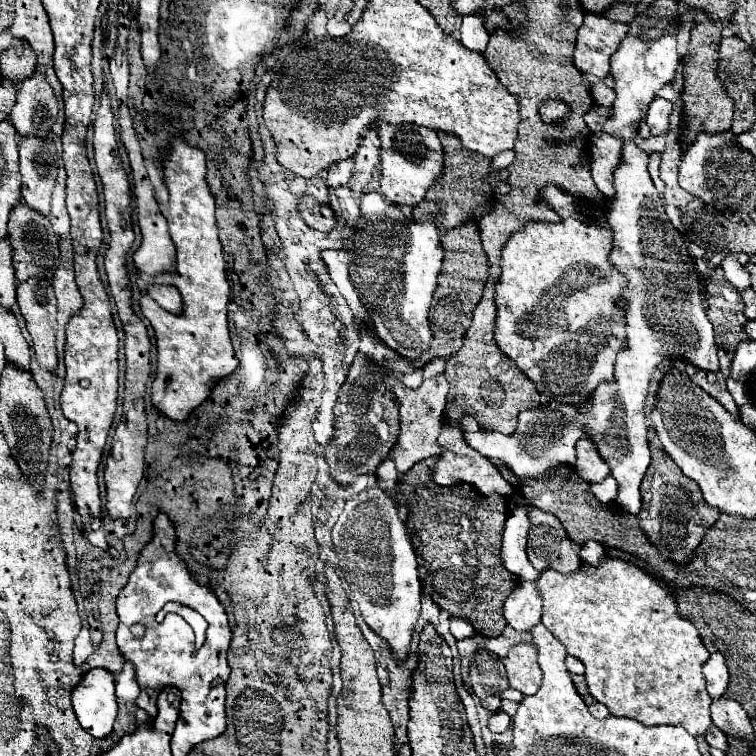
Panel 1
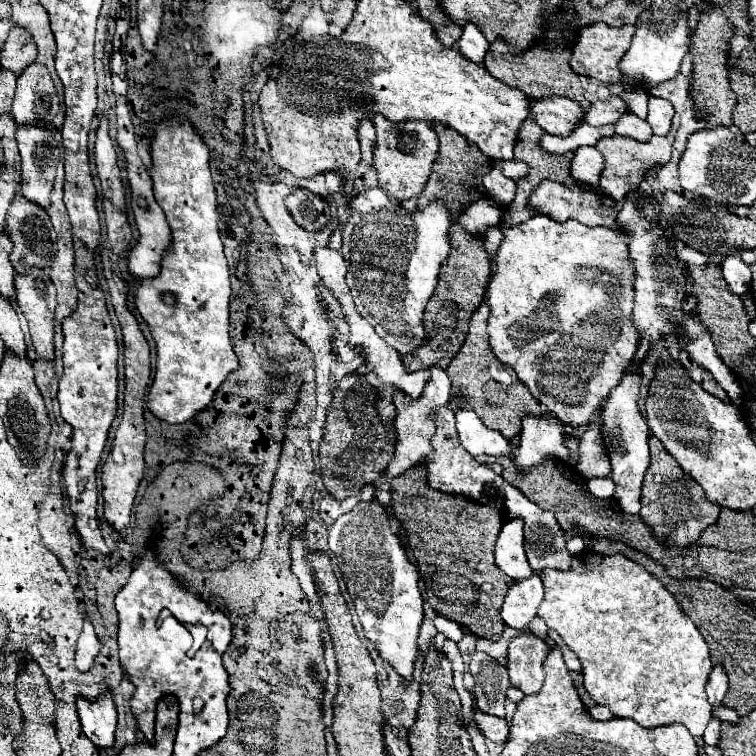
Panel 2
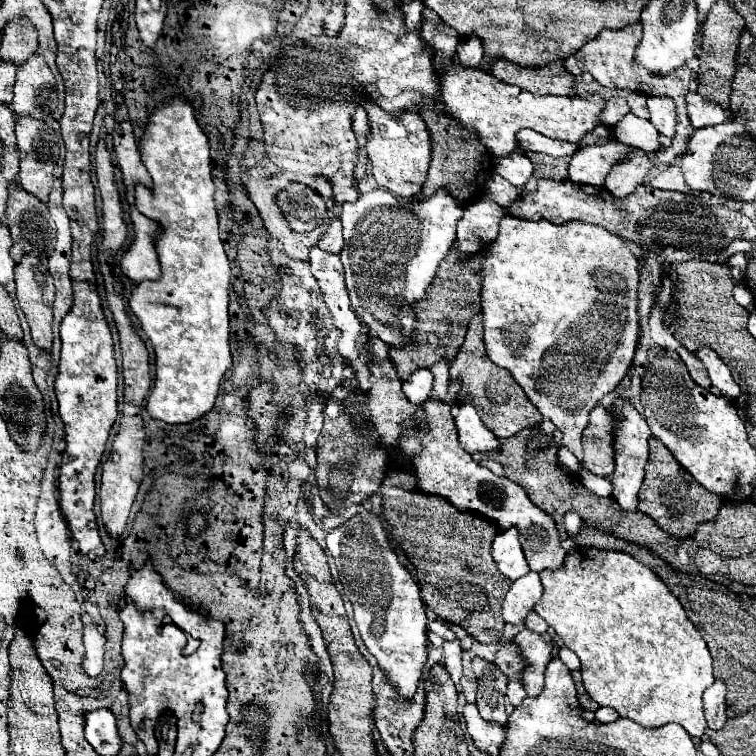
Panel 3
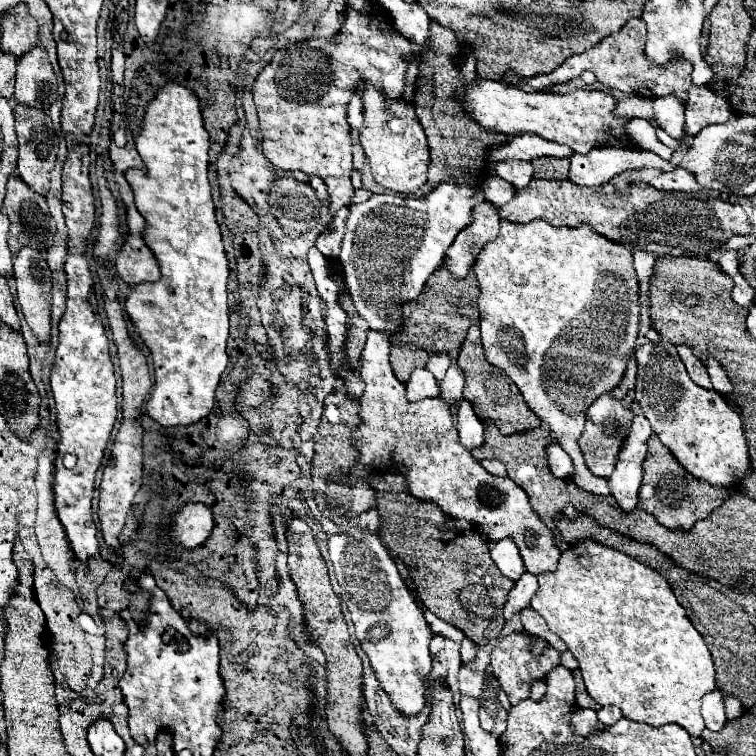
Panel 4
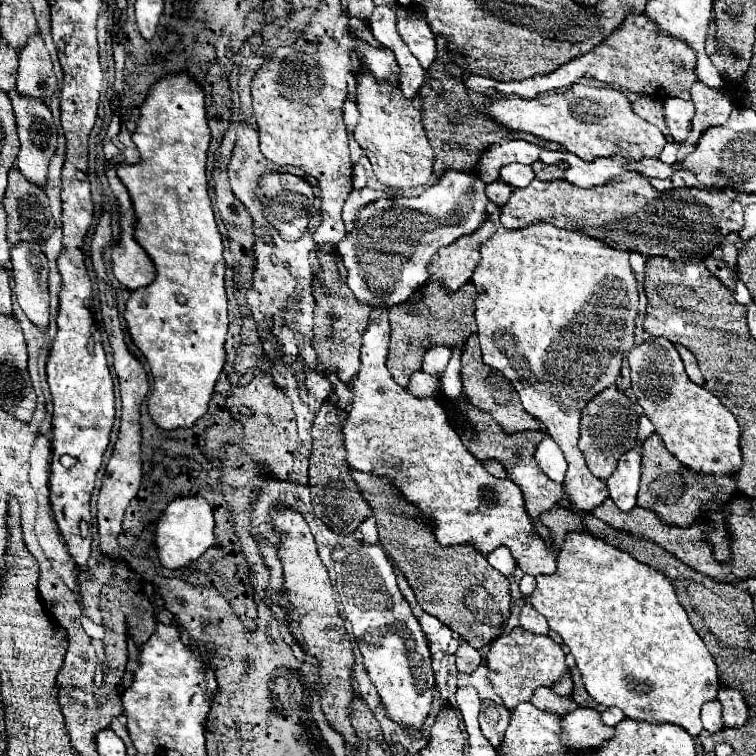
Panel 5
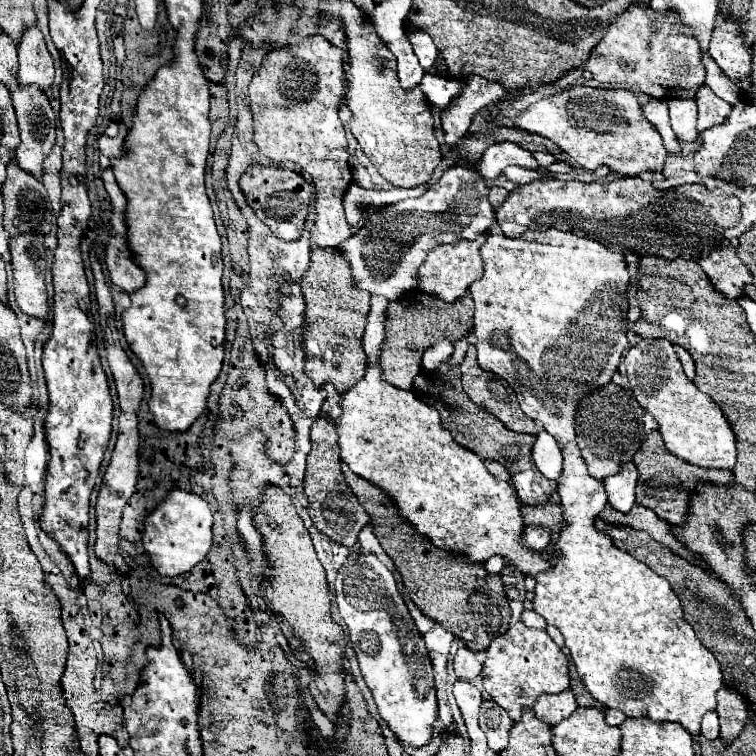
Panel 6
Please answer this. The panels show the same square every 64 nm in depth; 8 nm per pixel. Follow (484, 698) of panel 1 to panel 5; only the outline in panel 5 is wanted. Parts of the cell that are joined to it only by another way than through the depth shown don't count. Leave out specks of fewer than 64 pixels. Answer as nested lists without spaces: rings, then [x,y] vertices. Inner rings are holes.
[[[482,704],[482,712],[480,712],[480,728],[484,732],[484,736],[488,738],[488,742],[498,750],[502,740],[504,740],[504,732],[508,728],[510,722],[510,712],[504,706],[498,704]]]

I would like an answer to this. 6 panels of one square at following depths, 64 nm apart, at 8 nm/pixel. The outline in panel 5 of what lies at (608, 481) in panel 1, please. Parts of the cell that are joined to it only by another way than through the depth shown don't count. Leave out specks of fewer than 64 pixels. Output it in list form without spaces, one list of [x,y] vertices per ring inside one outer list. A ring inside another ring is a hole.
[[[488,201],[486,211],[490,219],[494,222],[494,226],[496,226],[496,232],[494,232],[492,238],[488,238],[482,244],[482,248],[480,248],[482,262],[478,266],[478,272],[474,272],[474,276],[472,276],[472,284],[476,288],[476,312],[474,312],[474,316],[476,316],[476,324],[478,324],[478,338],[480,338],[482,362],[486,366],[498,370],[500,374],[504,374],[512,382],[512,386],[520,394],[522,408],[530,416],[534,416],[536,420],[540,420],[546,426],[546,432],[562,448],[562,452],[566,456],[566,462],[568,462],[568,470],[566,470],[566,478],[564,478],[562,486],[564,486],[566,498],[570,502],[570,510],[574,514],[578,514],[578,516],[588,516],[594,508],[598,508],[608,498],[608,492],[606,492],[604,482],[600,478],[596,478],[592,472],[588,472],[588,466],[584,462],[584,456],[578,450],[580,414],[582,414],[582,408],[584,408],[586,400],[592,400],[598,392],[602,392],[604,388],[608,388],[608,386],[612,386],[616,382],[616,376],[620,374],[622,358],[630,352],[630,348],[634,348],[634,320],[636,320],[636,314],[638,314],[638,292],[636,292],[636,278],[634,278],[632,268],[630,268],[630,262],[628,262],[628,256],[630,254],[628,252],[614,250],[614,248],[602,244],[600,240],[594,240],[594,238],[584,236],[580,232],[554,228],[552,224],[530,224],[530,226],[522,228],[520,232],[510,232],[510,230],[506,230],[506,228],[500,226],[500,208],[496,204]]]

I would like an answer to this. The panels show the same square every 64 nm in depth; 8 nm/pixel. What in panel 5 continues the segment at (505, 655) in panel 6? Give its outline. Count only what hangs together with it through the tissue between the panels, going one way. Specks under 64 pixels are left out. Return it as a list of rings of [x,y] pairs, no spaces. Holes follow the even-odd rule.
[[[516,626],[512,632],[496,638],[490,644],[490,650],[486,654],[488,680],[494,692],[502,698],[502,704],[512,712],[520,702],[528,702],[538,686],[552,688],[556,682],[562,680],[568,670],[564,658],[566,654],[550,636],[532,634],[522,626]]]

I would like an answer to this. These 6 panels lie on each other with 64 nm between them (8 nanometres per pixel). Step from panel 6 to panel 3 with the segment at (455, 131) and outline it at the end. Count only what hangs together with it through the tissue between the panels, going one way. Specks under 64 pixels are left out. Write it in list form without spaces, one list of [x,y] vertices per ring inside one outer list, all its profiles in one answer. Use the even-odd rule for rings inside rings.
[[[640,22],[628,24],[622,30],[602,30],[596,40],[592,40],[582,50],[578,50],[576,54],[566,58],[566,72],[570,72],[572,76],[590,72],[596,78],[596,82],[600,82],[606,88],[632,90],[632,92],[640,92],[646,96],[670,96],[670,98],[674,98],[676,104],[686,102],[684,96],[688,94],[688,84],[692,80],[692,76],[690,76],[692,68],[688,64],[684,64],[666,76],[656,76],[656,74],[648,72],[644,66],[634,62],[634,50],[640,40],[642,40],[642,24]]]

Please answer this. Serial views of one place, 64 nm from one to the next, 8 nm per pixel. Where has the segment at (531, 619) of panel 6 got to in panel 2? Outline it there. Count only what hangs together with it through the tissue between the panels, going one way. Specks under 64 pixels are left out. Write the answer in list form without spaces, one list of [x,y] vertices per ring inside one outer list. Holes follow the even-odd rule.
[[[536,616],[536,618],[528,624],[528,630],[530,630],[532,634],[536,634],[538,638],[546,638],[546,636],[548,636],[548,626],[546,626],[546,622],[544,622],[540,616]]]

